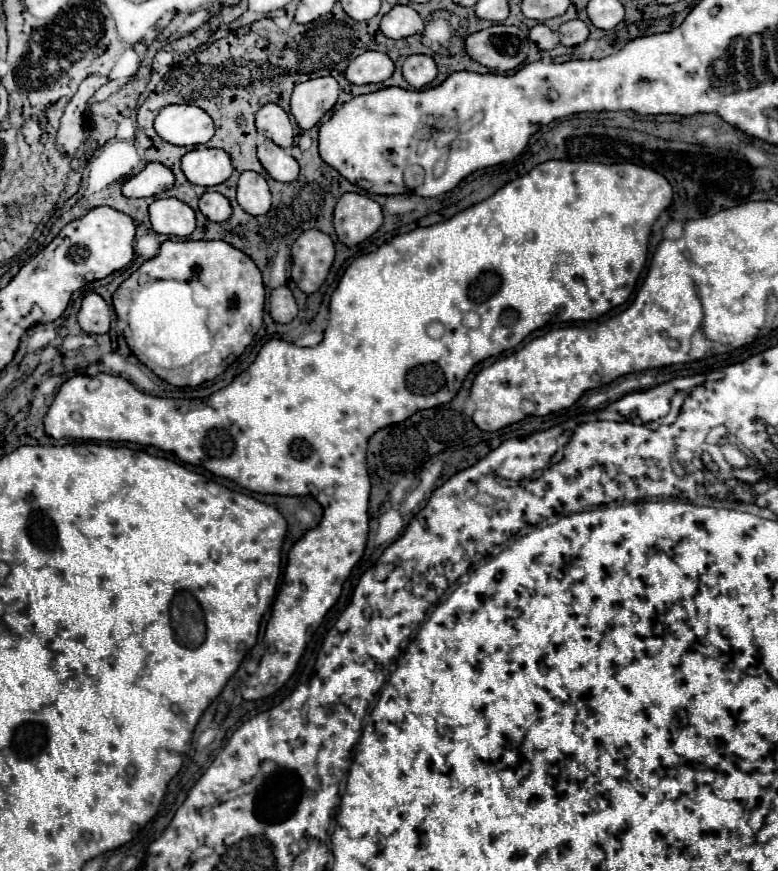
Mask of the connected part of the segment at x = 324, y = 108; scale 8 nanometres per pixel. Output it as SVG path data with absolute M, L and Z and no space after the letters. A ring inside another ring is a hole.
M332 76L324 78L312 78L308 82L302 82L294 88L290 110L302 130L314 128L320 118L334 108L338 100L340 86Z

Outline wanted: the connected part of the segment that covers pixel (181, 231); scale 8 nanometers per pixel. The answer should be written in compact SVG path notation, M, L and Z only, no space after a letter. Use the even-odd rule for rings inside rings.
M176 198L154 200L150 204L150 222L158 234L180 238L190 236L196 228L194 210Z

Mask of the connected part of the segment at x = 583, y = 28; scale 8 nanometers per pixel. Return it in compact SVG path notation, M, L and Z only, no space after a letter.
M570 20L560 26L560 44L566 48L578 46L588 38L588 26L582 20Z

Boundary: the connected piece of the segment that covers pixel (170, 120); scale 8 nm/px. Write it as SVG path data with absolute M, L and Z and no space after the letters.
M172 104L154 120L156 134L174 146L200 146L214 136L212 118L190 104Z

